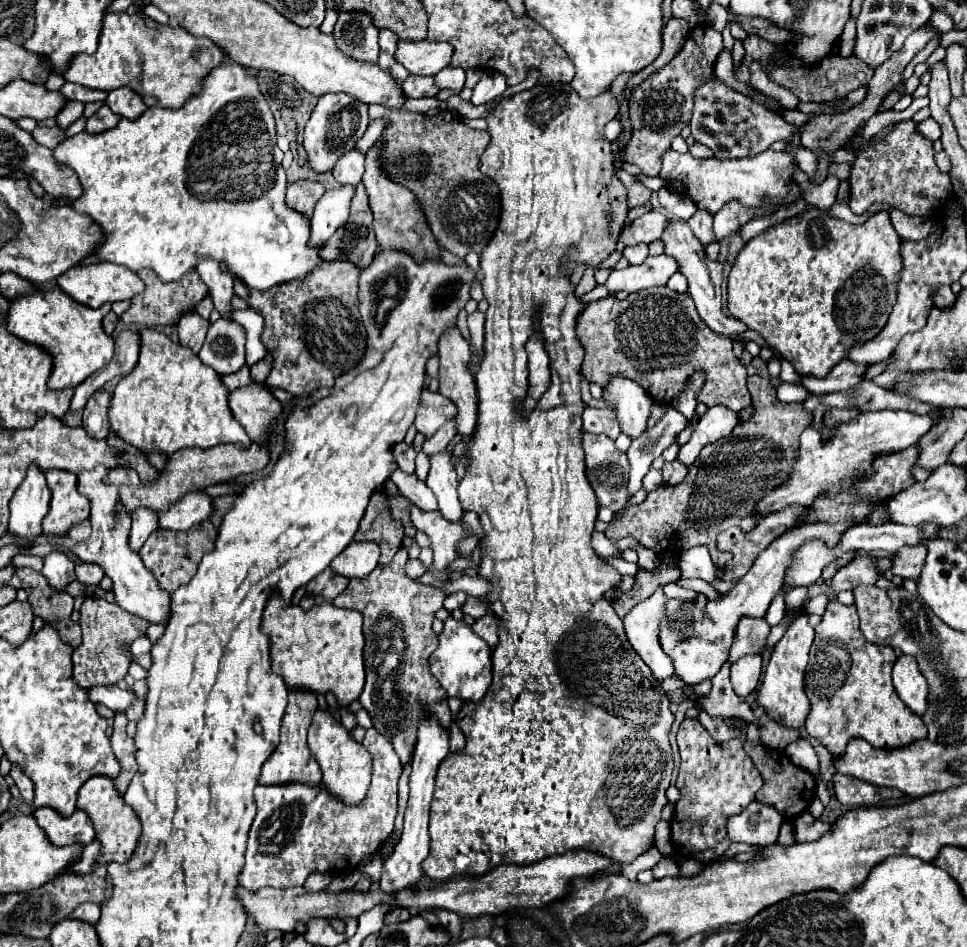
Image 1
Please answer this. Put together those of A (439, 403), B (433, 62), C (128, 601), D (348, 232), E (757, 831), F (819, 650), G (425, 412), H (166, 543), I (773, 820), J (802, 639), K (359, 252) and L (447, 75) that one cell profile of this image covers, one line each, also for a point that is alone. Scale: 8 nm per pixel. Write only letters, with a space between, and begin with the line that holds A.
A G
B
C
D K
E I
F
H
J
L

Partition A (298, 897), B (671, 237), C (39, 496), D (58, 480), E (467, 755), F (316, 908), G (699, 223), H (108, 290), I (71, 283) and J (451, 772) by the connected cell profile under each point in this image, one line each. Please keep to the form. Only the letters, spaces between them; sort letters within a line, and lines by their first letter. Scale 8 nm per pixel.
A F
B
C
D
E J
G
H I

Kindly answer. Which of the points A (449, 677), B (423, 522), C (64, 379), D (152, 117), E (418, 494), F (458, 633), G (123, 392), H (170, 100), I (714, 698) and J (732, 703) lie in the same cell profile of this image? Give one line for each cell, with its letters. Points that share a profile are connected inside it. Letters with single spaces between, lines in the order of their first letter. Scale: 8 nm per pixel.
A F
B
C
D
E
G
H
I J

